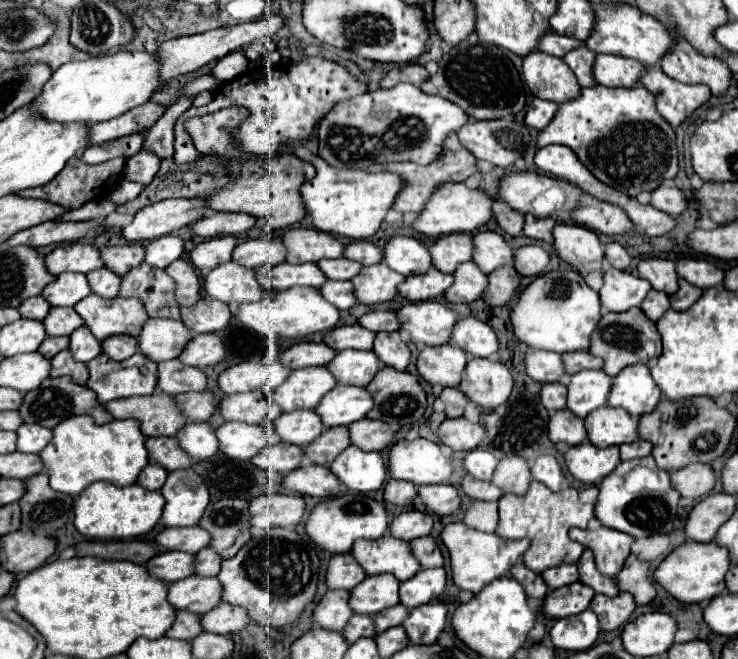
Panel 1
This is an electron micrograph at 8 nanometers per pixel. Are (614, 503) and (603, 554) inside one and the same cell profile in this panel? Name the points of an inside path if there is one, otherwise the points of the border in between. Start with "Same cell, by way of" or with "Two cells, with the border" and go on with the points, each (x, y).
Two cells, with the border (603, 526), (616, 529), (616, 531), (623, 531), (624, 533), (628, 533), (628, 535), (632, 535), (632, 537), (635, 537), (635, 539)

